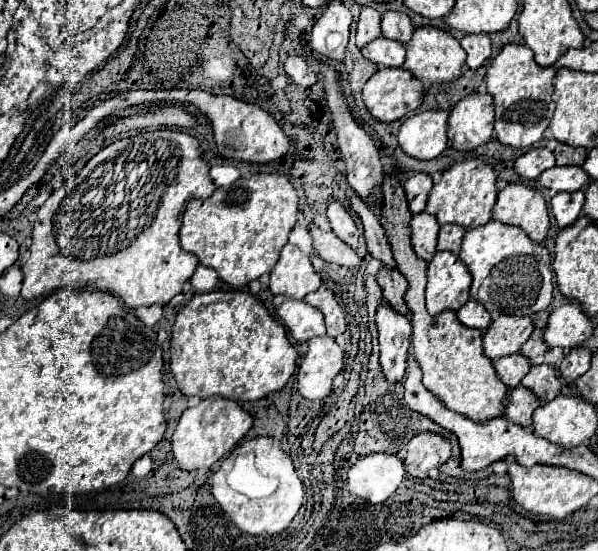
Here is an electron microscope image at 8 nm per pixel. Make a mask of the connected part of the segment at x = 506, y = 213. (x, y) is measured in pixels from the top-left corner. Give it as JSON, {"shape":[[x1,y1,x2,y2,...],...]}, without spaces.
{"shape":[[509,184,497,194,493,218,503,224,523,228,537,244,547,238,551,226,543,194,525,184]]}

